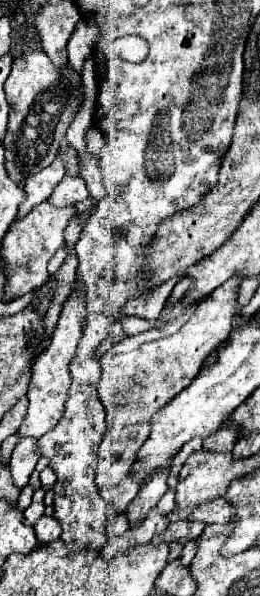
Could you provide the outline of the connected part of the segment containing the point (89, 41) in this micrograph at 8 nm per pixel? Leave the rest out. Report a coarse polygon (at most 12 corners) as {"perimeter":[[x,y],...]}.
{"perimeter":[[84,19],[68,41],[68,63],[78,75],[94,53],[100,29]]}

